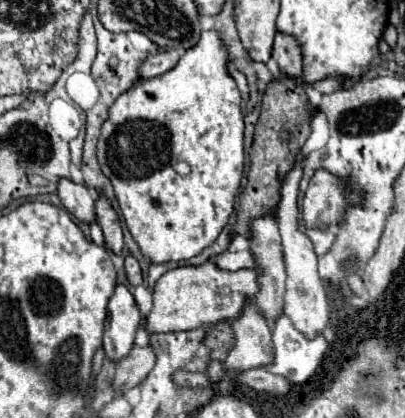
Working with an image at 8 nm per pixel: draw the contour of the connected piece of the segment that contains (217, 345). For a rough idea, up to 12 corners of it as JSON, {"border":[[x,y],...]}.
{"border":[[228,324],[212,326],[204,338],[210,360],[224,362],[234,332]]}

